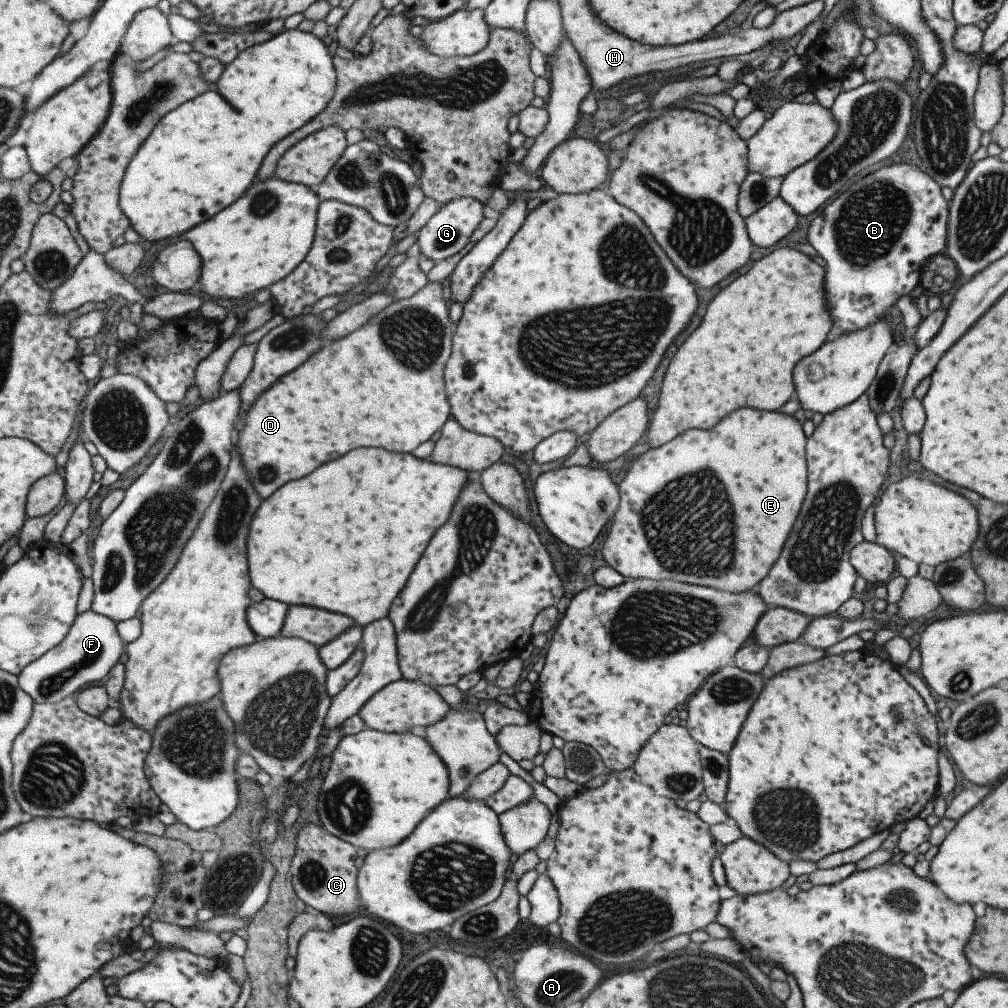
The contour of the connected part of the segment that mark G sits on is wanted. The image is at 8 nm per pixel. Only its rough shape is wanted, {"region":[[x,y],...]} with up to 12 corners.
{"region":[[476,198],[440,205],[420,228],[421,257],[437,262],[468,246],[485,214]]}

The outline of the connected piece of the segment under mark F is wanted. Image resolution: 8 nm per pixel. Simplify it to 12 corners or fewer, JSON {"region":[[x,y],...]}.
{"region":[[91,608],[23,669],[35,703],[102,684],[125,660],[118,623]]}

